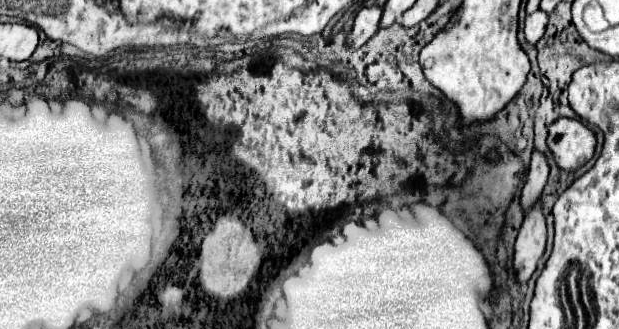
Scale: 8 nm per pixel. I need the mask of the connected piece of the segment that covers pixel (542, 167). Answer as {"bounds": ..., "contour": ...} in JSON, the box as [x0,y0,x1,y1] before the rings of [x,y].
{"bounds":[521,153,549,211],"contour":[[[533,153],[531,167],[529,167],[529,173],[527,173],[527,181],[521,189],[521,207],[523,207],[523,211],[529,211],[541,199],[547,177],[549,177],[547,159],[541,153]]]}

